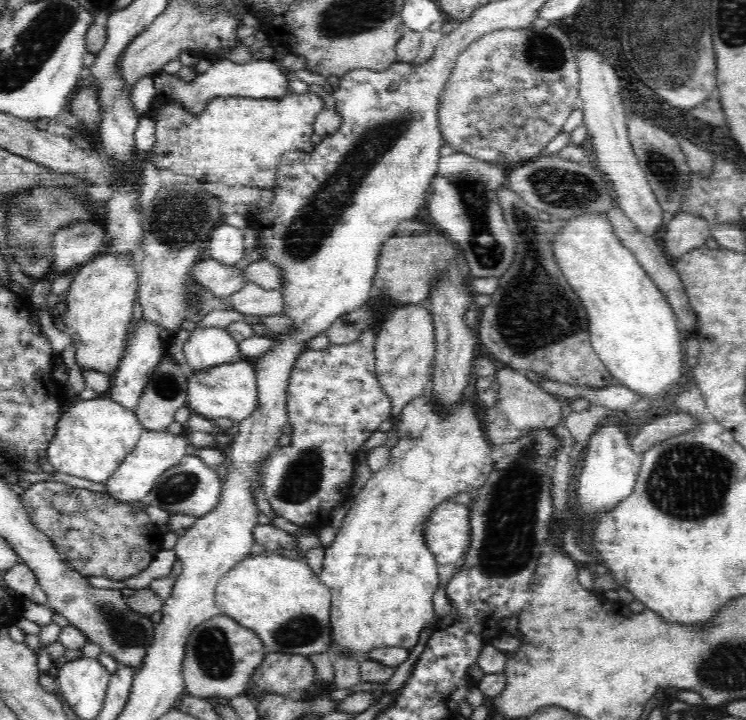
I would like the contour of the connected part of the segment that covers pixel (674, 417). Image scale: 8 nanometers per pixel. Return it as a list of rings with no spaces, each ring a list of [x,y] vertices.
[[[669,412],[657,416],[650,424],[644,425],[629,443],[634,452],[643,453],[655,443],[678,435],[679,432],[690,431],[702,419],[692,417],[687,413],[671,414]]]

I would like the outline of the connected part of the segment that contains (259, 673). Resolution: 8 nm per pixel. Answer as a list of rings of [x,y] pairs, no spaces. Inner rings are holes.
[[[267,652],[250,678],[250,692],[255,689],[285,695],[290,690],[310,689],[315,672],[314,663],[306,655]]]

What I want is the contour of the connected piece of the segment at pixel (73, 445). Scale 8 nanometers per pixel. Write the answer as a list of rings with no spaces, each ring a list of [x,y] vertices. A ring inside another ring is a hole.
[[[107,395],[76,401],[69,405],[66,414],[58,422],[57,434],[49,444],[47,459],[54,468],[53,472],[60,471],[105,484],[145,432],[134,411],[114,402]]]

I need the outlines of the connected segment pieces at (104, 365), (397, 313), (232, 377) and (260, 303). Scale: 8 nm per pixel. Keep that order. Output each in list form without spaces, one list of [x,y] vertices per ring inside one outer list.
[[[98,253],[92,260],[77,269],[76,276],[63,297],[67,309],[60,318],[68,331],[76,330],[76,363],[81,371],[94,370],[112,375],[114,370],[118,370],[126,342],[126,325],[129,325],[129,318],[132,318],[134,300],[138,294],[139,268],[140,265],[136,265],[136,261],[132,262],[130,257]]]
[[[426,304],[403,305],[391,311],[380,324],[375,342],[375,377],[383,393],[391,401],[390,421],[398,419],[404,406],[432,387],[435,362],[435,328]]]
[[[249,359],[232,360],[204,368],[202,372],[187,380],[187,404],[193,414],[202,415],[215,423],[218,418],[234,419],[234,426],[240,426],[250,418],[258,404],[258,384],[254,366]]]
[[[246,283],[238,292],[229,296],[233,310],[250,316],[266,316],[283,312],[283,294],[266,290],[256,283]]]

